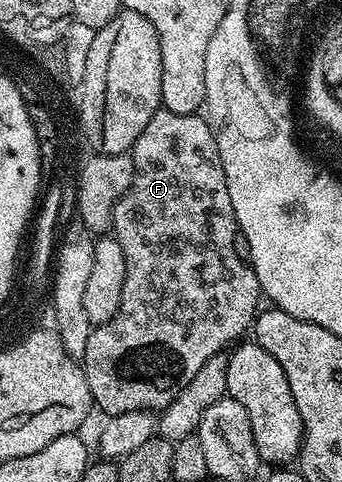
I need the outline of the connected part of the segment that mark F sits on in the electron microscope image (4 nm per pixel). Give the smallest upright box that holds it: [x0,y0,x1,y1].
[81,107,261,415]

